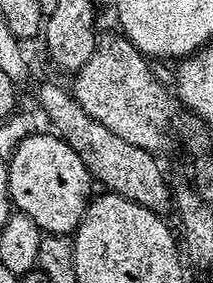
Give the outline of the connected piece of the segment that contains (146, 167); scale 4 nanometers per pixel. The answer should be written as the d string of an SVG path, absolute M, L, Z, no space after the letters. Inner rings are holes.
M45 83L40 87L37 97L44 111L44 118L47 121L49 119L53 125L52 130L77 152L88 173L98 184L100 182L105 185L103 187L108 192L119 194L158 213L163 213L167 207L169 209L172 206L173 193L170 184L154 154L126 143L125 139L86 115L84 108L64 86L62 88L55 83Z

